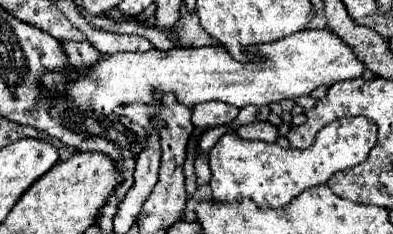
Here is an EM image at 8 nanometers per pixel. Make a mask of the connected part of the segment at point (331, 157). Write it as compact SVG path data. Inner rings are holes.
M345 117L325 125L319 133L311 149L283 149L277 143L265 141L245 141L235 131L225 133L207 153L211 165L211 189L217 201L241 201L243 197L255 201L259 207L285 207L293 197L297 197L303 189L327 183L327 179L343 169L359 165L371 151L377 141L377 125L365 117Z

